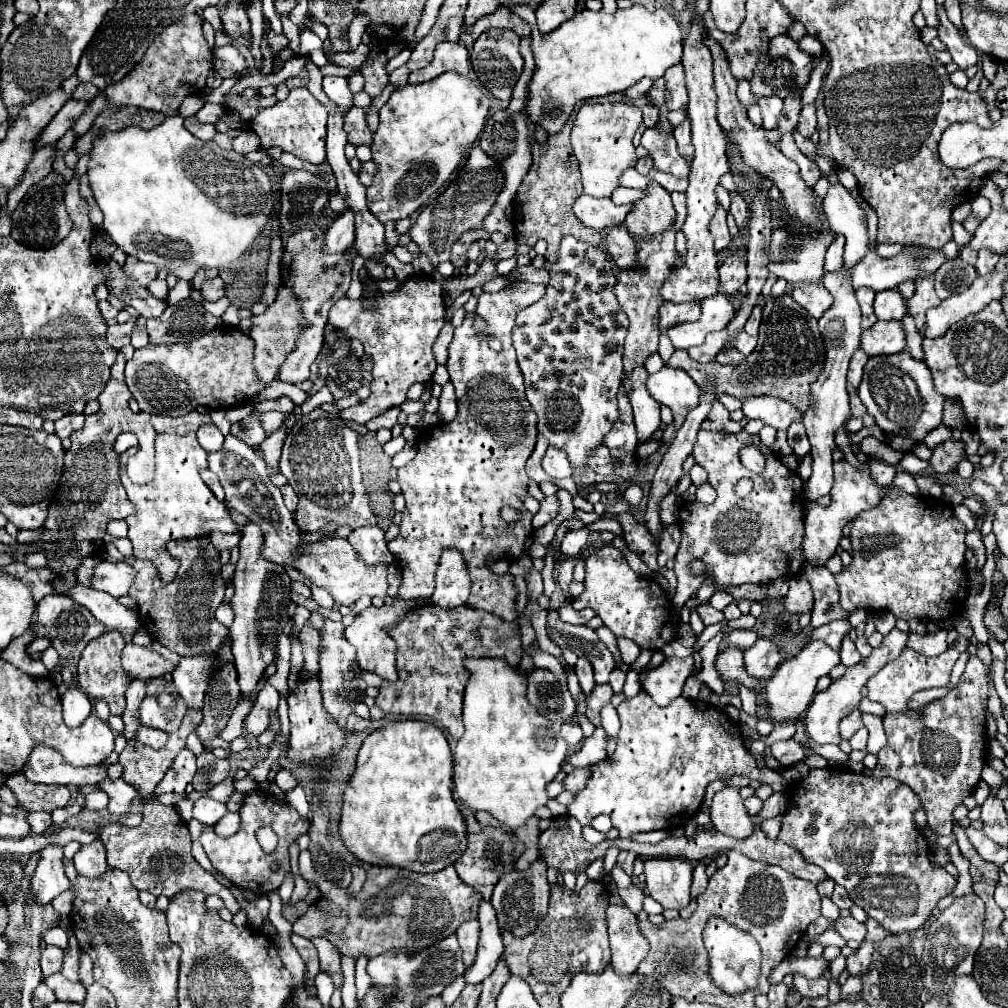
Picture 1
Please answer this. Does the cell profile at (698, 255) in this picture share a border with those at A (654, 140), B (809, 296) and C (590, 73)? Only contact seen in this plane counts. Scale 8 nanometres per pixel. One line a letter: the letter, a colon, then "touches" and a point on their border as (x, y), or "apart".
A: touches (689, 170)
B: apart
C: touches (682, 50)

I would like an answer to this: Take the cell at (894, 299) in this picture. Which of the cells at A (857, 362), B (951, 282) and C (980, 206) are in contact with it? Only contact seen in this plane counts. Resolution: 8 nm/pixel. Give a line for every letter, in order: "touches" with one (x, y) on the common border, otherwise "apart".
A: apart
B: apart
C: apart

